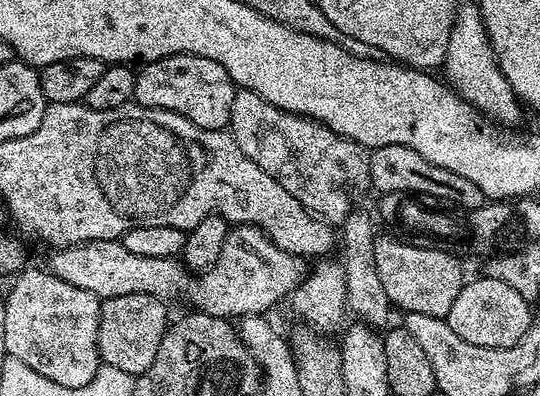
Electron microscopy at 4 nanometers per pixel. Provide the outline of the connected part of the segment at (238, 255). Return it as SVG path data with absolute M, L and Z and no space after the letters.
M236 224L229 229L218 258L199 276L189 273L184 262L176 258L137 256L125 248L123 241L120 240L80 242L77 246L61 246L53 249L49 254L52 254L46 263L49 274L53 274L66 284L74 284L74 288L86 288L86 292L94 292L94 296L98 299L145 294L161 300L169 300L168 298L180 298L185 294L196 305L193 307L197 311L229 320L267 315L269 313L267 310L271 306L278 305L283 298L285 301L295 292L306 273L305 259L278 248L278 244L271 242L257 226L247 224Z

